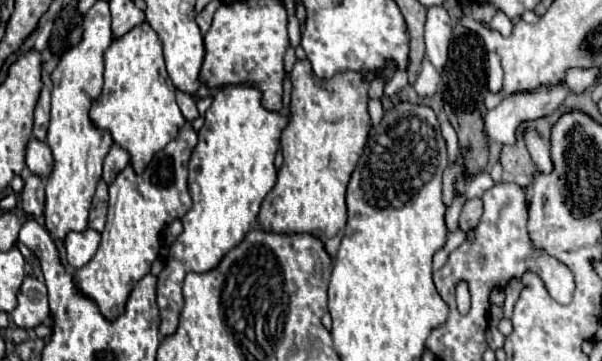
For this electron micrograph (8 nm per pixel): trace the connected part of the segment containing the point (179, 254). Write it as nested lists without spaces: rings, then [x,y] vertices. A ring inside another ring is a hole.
[[[248,84],[222,86],[212,106],[206,110],[204,126],[198,130],[198,146],[190,158],[188,188],[192,208],[182,218],[184,232],[170,246],[164,270],[158,276],[160,334],[168,336],[178,326],[184,305],[182,285],[188,272],[208,272],[218,260],[234,248],[242,236],[256,224],[260,204],[276,184],[274,156],[280,148],[280,132],[286,116],[262,106],[262,92]]]

